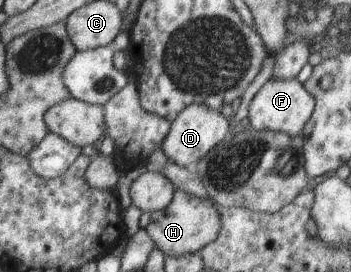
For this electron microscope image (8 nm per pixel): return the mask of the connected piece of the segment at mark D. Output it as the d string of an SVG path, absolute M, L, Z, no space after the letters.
M194 103L185 107L177 117L173 118L160 147L168 161L177 166L192 168L225 138L225 133L227 133L227 121L223 119L221 113L217 113L217 110L212 110L205 104Z

